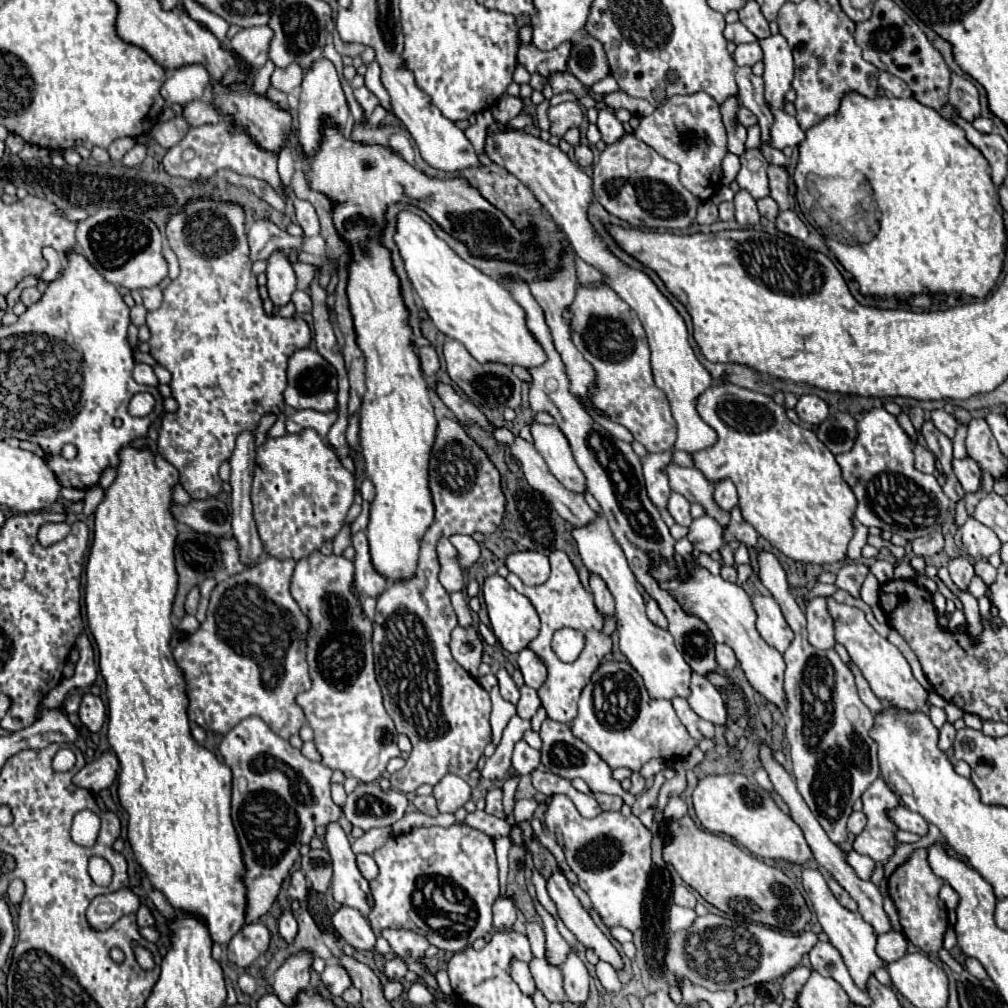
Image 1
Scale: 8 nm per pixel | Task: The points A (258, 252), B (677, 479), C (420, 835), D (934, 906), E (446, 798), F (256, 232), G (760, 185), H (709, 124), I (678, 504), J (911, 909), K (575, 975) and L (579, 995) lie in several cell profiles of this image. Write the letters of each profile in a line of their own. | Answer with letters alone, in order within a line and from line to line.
A F
B
C
D J
E
G
H
I
K L

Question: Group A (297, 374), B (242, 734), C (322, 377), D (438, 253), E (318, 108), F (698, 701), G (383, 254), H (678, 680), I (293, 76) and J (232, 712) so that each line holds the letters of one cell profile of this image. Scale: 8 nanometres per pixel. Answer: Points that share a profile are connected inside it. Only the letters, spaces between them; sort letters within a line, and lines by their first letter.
A C
B
D
E
F
G
H
I
J

